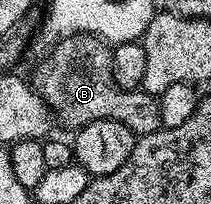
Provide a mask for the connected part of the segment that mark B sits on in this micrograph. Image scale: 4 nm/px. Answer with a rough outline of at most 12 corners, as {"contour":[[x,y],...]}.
{"contour":[[62,37],[31,81],[70,131],[162,128],[154,94],[115,85],[113,50]]}

